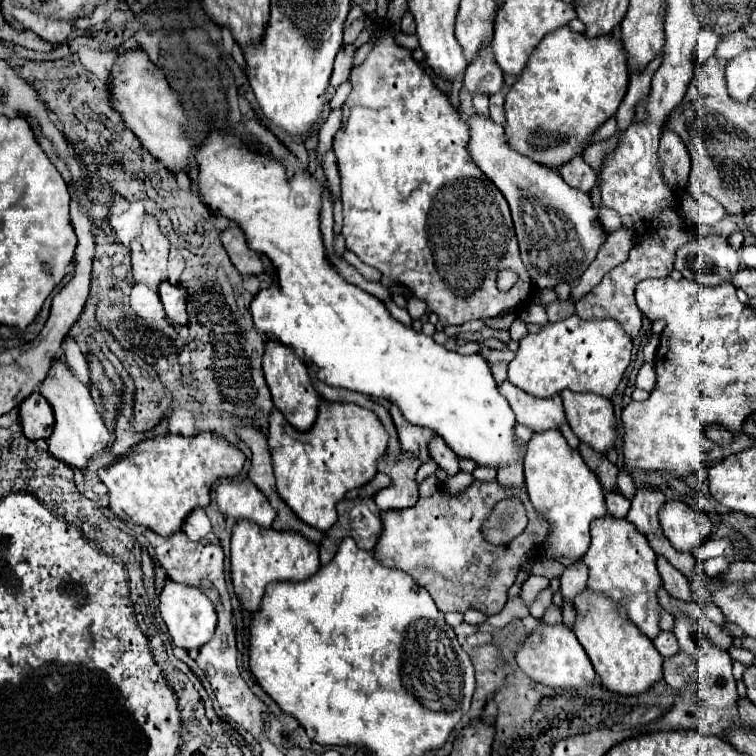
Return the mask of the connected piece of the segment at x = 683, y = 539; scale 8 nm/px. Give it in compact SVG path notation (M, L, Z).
M666 501L658 513L662 533L678 551L690 551L712 537L712 521L704 513L696 513L682 501Z

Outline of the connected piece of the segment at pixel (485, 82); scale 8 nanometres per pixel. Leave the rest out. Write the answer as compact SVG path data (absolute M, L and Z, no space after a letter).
M486 45L478 59L468 65L466 69L466 89L470 93L480 93L480 95L494 95L502 89L504 79L502 79L502 69L494 63L492 47Z

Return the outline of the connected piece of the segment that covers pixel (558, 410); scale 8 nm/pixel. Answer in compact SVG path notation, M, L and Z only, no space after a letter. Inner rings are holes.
M508 379L498 385L500 393L508 399L516 421L530 427L532 431L546 431L546 429L558 429L560 423L564 421L564 407L562 399L556 397L546 397L538 399L528 395L526 391L518 389L512 385Z

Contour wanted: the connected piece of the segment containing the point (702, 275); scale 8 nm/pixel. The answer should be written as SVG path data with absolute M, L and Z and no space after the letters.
M696 235L692 241L682 245L676 251L676 271L680 271L686 279L692 279L700 285L720 285L730 279L732 273L740 271L740 257L728 245L726 235Z

